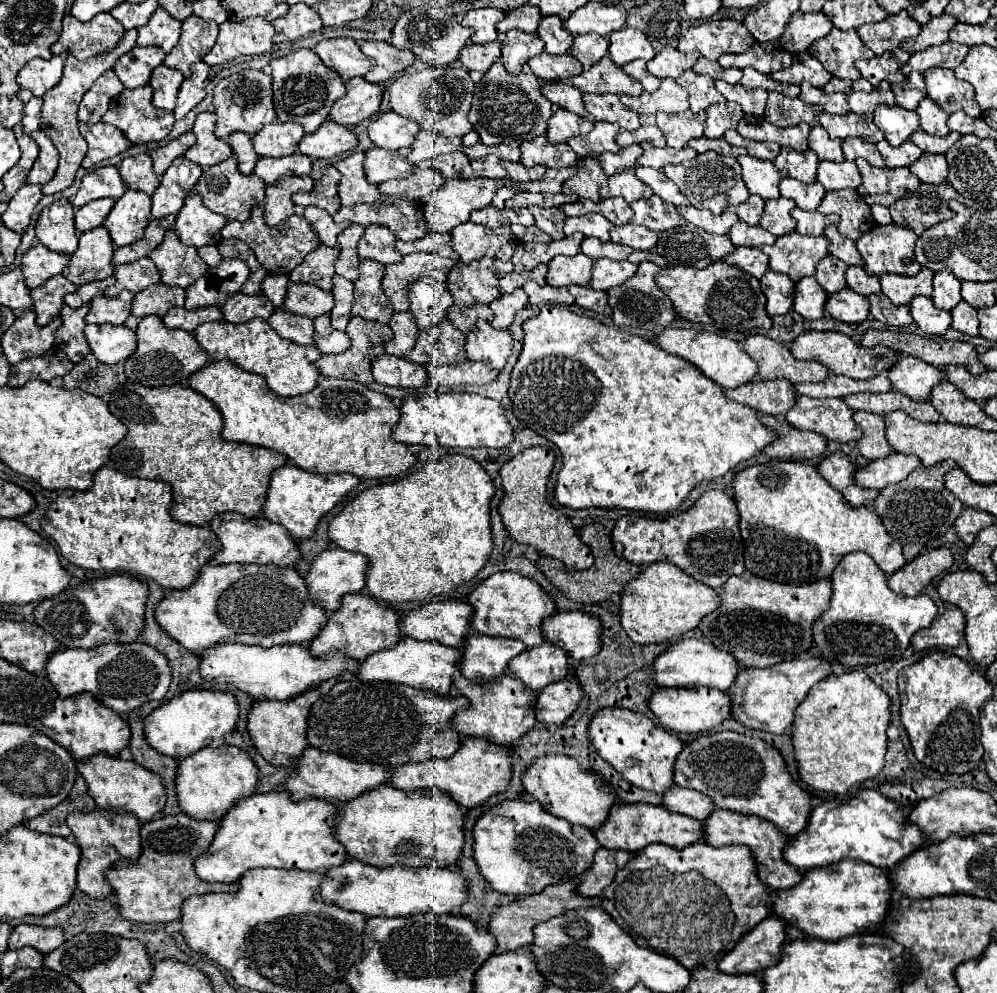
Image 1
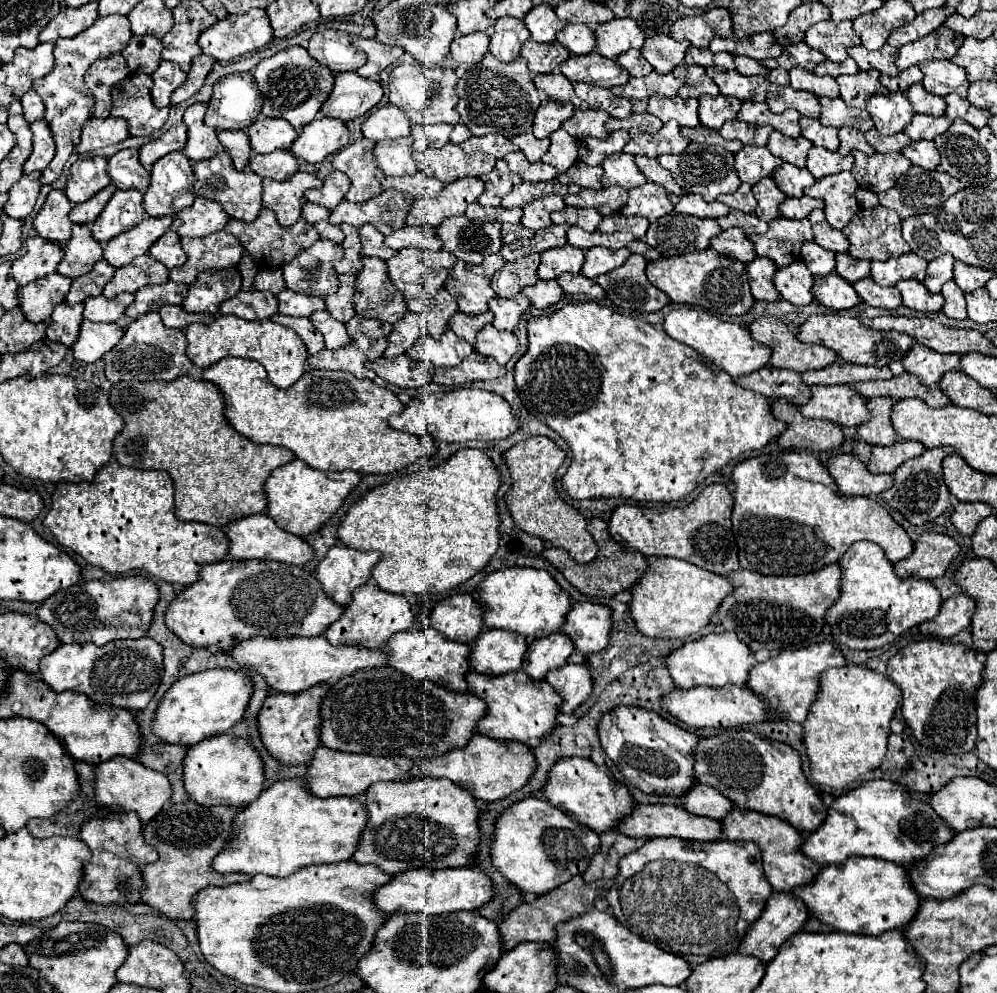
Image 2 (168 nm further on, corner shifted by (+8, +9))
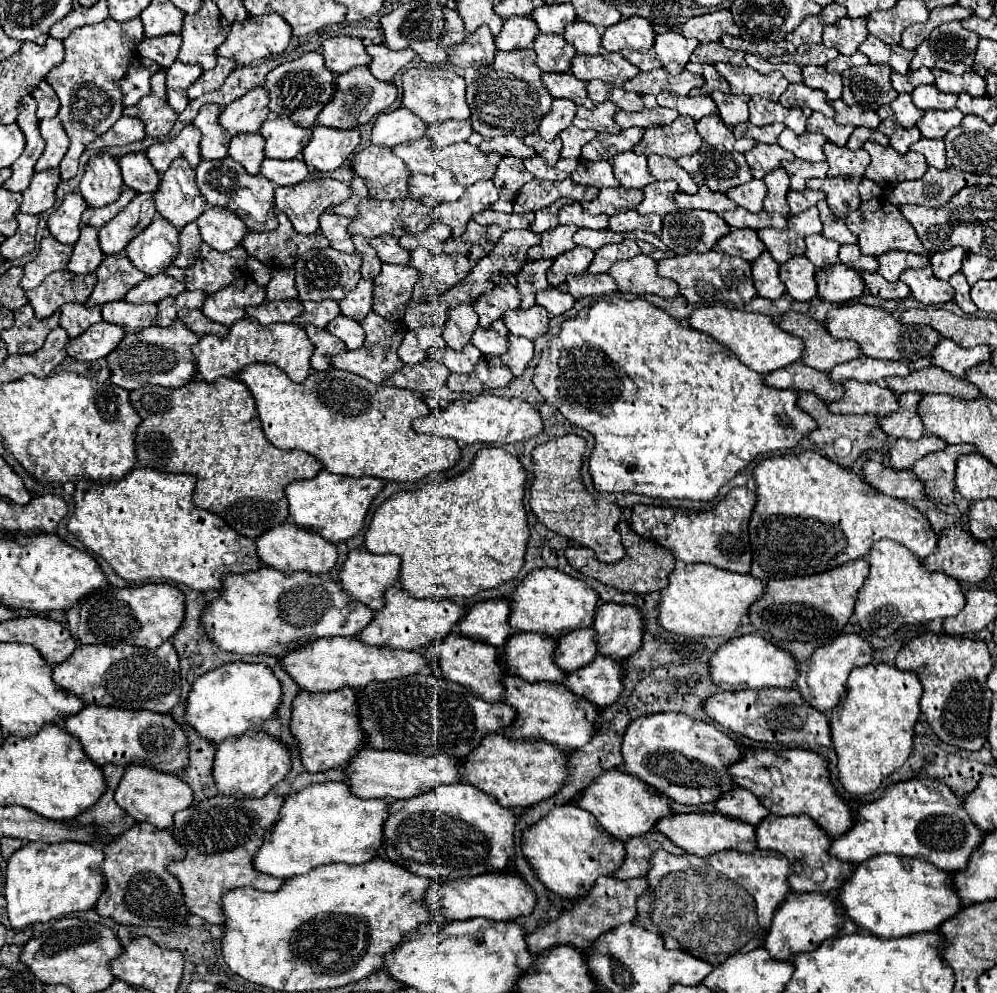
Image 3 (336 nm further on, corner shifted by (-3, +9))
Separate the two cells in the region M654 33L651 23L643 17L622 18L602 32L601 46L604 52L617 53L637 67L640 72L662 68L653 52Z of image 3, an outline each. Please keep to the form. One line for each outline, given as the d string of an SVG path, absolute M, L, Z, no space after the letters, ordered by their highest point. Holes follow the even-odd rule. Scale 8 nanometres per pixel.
M643 17L622 18L602 32L601 46L604 52L617 53L631 49L640 53L652 50L654 44L653 26Z
M623 49L620 55L629 61L631 65L637 67L640 72L652 71L654 69L662 68L661 62L656 59L653 50L647 51L647 53L640 53L631 49Z

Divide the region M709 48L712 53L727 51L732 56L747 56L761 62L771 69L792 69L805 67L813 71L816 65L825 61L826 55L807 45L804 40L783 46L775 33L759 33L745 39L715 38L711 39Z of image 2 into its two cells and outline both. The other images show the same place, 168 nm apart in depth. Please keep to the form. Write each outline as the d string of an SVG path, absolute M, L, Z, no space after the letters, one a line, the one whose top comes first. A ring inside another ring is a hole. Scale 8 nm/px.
M759 33L745 39L715 38L711 39L709 48L712 53L727 51L732 56L747 56L755 61L776 58L782 54L783 45L775 33Z
M804 40L795 44L783 46L782 54L776 58L763 59L762 66L771 69L792 69L792 67L805 67L813 71L816 65L825 61L826 55L807 45Z

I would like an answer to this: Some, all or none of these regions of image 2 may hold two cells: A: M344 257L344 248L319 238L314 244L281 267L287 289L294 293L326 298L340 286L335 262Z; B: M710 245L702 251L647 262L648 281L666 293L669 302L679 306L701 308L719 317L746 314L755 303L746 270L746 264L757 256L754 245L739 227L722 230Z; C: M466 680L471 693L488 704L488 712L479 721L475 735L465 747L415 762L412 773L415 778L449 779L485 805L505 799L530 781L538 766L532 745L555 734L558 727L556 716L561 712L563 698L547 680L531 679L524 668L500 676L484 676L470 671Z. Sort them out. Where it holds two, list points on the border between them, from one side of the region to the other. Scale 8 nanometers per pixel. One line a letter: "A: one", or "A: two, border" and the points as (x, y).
A: one
B: two, border (711, 247), (717, 252), (735, 258), (745, 264)
C: two, border (476, 732), (496, 739), (517, 740), (520, 743), (531, 745)

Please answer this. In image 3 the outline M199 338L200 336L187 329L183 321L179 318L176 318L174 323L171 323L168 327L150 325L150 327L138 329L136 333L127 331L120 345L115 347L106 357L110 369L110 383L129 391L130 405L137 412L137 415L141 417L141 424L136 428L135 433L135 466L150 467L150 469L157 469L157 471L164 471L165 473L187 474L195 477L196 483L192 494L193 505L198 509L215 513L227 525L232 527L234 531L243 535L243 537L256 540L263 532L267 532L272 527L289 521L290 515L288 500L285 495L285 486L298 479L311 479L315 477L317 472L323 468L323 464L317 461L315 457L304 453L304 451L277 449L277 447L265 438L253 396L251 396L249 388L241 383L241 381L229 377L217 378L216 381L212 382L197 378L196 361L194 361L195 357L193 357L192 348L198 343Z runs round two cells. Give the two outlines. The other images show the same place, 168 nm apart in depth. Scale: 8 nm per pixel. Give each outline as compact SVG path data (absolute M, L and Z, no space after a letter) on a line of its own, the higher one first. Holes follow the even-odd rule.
M176 318L168 327L150 325L136 333L127 331L125 338L106 357L110 369L110 383L128 391L144 385L179 388L197 379L196 361L192 348L199 341L196 335Z
M223 377L216 381L191 380L179 388L144 385L128 392L132 409L141 417L135 433L135 466L195 477L192 503L215 513L243 537L256 540L263 532L289 521L285 486L298 479L311 479L323 468L315 457L300 450L277 449L261 429L255 401L241 381Z

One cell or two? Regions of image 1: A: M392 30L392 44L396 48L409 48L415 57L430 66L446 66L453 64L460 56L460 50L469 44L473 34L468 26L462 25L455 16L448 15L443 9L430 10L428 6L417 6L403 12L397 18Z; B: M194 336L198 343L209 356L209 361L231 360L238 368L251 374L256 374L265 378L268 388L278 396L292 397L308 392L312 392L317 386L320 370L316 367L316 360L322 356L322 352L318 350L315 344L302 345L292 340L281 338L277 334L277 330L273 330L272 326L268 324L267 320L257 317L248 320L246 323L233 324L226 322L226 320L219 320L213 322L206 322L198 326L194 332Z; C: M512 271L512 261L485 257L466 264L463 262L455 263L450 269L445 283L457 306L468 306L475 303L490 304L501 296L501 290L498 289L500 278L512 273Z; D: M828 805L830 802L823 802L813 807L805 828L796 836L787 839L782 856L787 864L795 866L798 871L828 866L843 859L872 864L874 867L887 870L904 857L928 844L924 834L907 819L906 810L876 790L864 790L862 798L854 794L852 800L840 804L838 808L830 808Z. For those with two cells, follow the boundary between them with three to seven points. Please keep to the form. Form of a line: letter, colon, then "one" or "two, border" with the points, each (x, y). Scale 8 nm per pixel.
A: one
B: one
C: one
D: one

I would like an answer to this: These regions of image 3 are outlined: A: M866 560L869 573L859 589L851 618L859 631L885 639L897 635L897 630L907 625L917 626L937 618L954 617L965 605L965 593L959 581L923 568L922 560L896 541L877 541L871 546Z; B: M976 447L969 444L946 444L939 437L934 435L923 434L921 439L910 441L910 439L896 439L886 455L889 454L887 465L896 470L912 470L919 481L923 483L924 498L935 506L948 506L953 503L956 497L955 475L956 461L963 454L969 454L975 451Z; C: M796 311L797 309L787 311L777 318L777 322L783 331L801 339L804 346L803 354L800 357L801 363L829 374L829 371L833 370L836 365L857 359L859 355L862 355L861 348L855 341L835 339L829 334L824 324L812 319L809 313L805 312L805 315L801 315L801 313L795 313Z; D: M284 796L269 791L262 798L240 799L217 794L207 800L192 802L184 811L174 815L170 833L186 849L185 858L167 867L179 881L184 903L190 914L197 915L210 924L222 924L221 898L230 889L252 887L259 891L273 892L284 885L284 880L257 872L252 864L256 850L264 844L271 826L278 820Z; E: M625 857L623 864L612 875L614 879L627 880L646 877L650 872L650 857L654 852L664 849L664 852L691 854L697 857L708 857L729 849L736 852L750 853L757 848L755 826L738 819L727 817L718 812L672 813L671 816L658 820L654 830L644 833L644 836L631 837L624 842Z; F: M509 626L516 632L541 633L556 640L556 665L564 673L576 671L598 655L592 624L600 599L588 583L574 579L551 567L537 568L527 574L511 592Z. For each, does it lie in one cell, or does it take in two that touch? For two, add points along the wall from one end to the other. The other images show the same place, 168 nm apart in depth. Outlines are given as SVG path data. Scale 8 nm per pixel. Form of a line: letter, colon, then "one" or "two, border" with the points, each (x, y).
A: one
B: two, border (946, 445), (939, 450), (925, 454), (913, 465), (912, 470)
C: one
D: one
E: two, border (654, 830), (662, 832), (685, 852)
F: two, border (591, 628), (583, 627), (570, 630), (556, 640)

